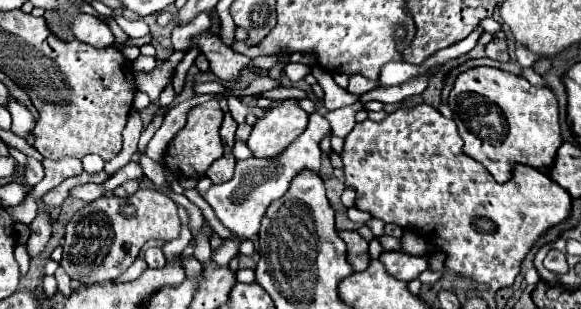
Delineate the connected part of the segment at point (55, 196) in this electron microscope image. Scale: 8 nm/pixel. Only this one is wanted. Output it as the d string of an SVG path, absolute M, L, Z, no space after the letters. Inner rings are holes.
M99 172L99 174L95 174L95 176L89 176L89 174L79 174L79 176L73 176L73 178L69 178L69 180L63 180L57 188L53 188L53 190L49 190L45 196L43 196L43 204L45 206L49 206L49 208L57 208L57 206L61 206L63 204L63 200L69 196L69 190L73 188L73 186L79 186L79 184L85 184L85 182L95 182L95 184L101 184L103 180L107 180L109 176L105 174L105 172Z

